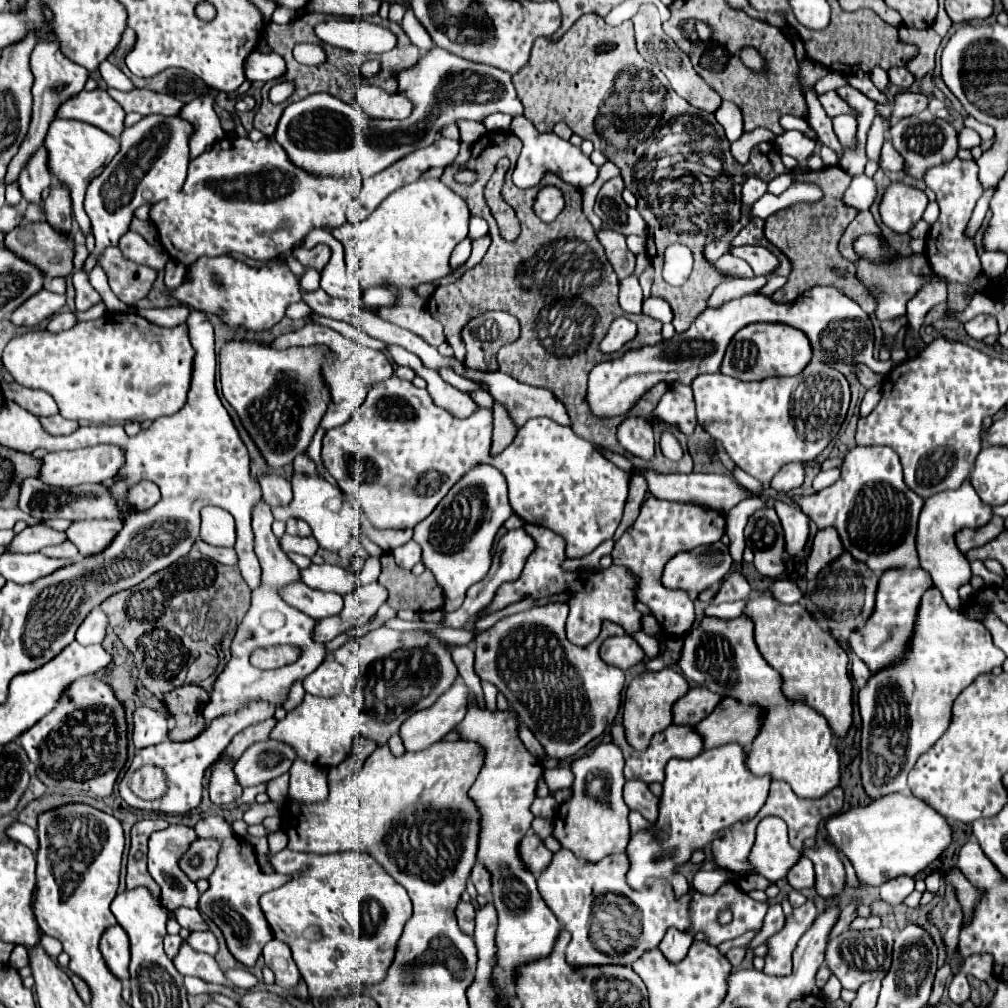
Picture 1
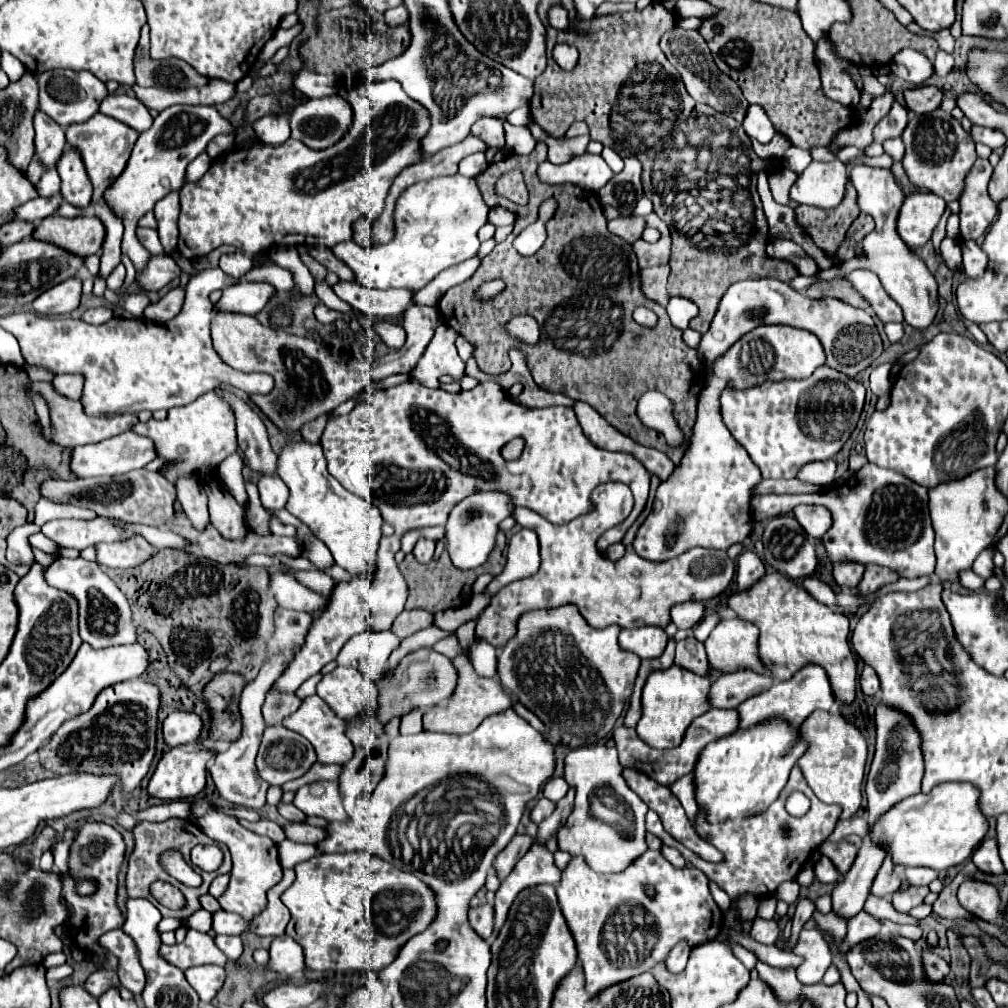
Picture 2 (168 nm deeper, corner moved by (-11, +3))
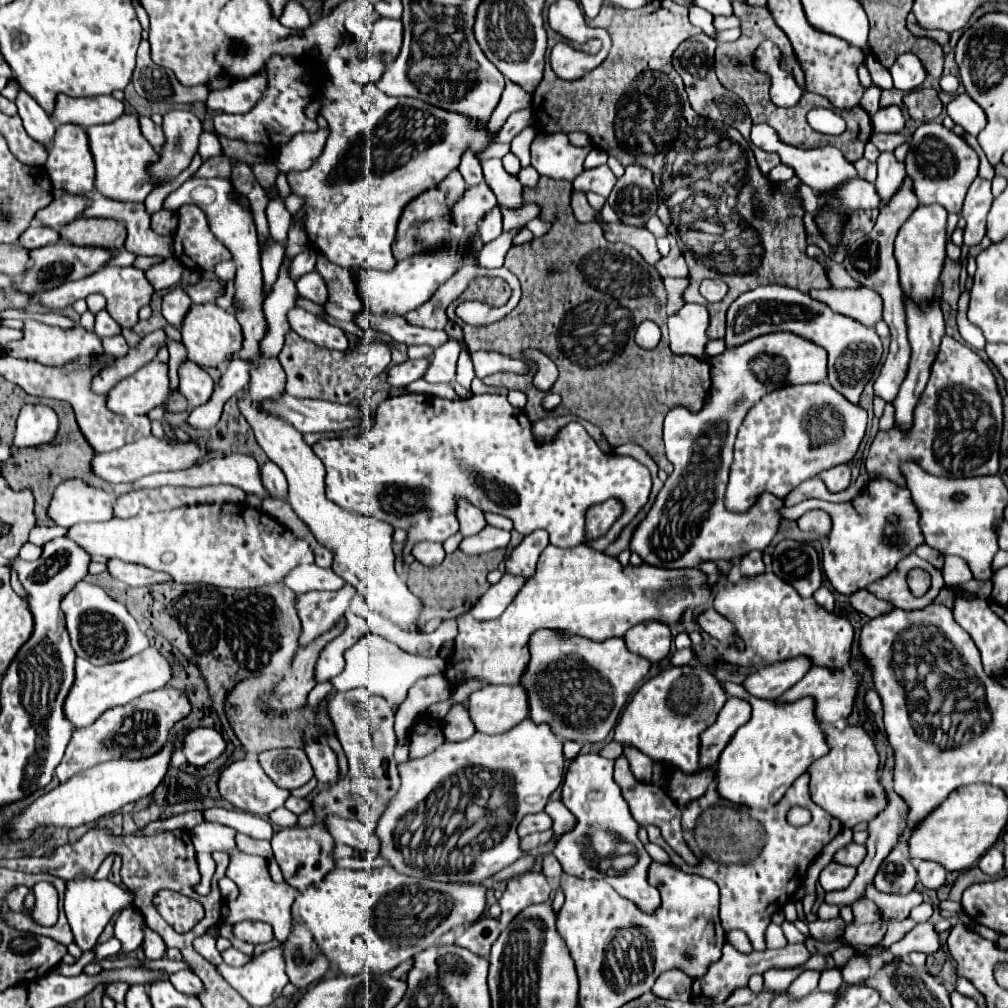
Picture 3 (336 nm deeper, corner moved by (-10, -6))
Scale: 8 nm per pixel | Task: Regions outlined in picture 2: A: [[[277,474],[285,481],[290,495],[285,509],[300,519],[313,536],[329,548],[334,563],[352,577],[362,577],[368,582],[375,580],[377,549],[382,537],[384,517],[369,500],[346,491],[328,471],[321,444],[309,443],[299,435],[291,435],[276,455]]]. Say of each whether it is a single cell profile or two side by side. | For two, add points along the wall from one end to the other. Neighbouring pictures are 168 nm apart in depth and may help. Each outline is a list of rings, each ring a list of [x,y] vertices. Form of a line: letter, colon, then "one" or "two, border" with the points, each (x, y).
A: one

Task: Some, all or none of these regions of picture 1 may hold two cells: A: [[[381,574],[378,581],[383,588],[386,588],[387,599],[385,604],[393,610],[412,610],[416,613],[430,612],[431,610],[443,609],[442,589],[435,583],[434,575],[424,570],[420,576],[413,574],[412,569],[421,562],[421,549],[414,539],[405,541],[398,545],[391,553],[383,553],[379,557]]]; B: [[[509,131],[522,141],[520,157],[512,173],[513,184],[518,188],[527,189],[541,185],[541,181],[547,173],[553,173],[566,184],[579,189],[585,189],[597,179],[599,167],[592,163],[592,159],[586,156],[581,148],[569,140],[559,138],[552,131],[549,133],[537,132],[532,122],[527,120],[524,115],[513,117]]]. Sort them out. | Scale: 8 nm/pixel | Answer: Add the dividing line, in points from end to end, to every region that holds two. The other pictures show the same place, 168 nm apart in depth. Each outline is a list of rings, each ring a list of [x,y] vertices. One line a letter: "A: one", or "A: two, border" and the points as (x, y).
A: two, border (391, 553), (390, 555), (399, 567), (404, 567), (411, 571)
B: one

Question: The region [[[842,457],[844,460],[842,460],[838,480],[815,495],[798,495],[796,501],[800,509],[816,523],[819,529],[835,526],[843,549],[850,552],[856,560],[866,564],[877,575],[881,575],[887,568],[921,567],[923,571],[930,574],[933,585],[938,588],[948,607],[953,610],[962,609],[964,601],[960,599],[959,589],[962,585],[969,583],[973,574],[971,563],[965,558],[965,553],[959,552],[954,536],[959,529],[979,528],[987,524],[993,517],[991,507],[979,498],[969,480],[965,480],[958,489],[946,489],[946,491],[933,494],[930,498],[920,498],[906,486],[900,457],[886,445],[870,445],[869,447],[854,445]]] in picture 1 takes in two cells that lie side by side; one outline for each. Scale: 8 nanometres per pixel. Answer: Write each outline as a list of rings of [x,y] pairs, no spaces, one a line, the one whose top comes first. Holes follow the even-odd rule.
[[[854,445],[842,457],[838,480],[815,495],[798,495],[797,505],[817,528],[835,526],[843,549],[877,575],[887,568],[919,567],[915,536],[925,499],[906,486],[898,454],[886,445]]]
[[[969,480],[958,489],[938,492],[925,499],[919,514],[915,546],[919,559],[919,567],[930,574],[933,585],[938,588],[943,599],[953,610],[962,609],[964,601],[960,599],[959,589],[968,584],[971,576],[971,563],[965,558],[965,553],[959,552],[954,536],[962,528],[979,528],[987,524],[993,517],[991,507],[984,503],[978,493],[970,485]]]

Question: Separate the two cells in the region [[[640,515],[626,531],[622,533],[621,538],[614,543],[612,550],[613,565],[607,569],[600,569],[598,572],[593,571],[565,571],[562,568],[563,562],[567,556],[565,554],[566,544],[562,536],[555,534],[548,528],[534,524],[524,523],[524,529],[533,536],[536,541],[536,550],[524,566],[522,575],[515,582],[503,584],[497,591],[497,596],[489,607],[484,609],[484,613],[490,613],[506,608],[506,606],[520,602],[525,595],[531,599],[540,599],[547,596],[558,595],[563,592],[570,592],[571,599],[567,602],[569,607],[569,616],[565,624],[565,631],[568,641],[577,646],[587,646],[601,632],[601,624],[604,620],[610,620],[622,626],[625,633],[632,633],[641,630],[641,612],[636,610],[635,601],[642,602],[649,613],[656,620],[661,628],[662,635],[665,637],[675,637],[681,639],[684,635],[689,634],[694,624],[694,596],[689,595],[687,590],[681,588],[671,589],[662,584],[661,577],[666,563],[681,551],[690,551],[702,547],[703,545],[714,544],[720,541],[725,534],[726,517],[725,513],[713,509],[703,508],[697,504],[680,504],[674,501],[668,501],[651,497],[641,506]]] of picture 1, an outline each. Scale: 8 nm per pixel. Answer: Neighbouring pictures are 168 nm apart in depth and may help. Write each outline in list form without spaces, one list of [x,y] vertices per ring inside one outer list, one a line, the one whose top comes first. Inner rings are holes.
[[[651,497],[641,506],[640,515],[621,538],[614,543],[613,565],[622,565],[637,579],[635,599],[649,608],[665,637],[681,639],[689,634],[694,624],[694,596],[681,588],[671,589],[662,584],[661,577],[666,563],[681,551],[690,551],[703,545],[720,541],[725,534],[725,513],[703,508],[697,504],[680,504]]]
[[[524,523],[526,532],[529,532],[536,541],[536,550],[524,566],[522,575],[515,582],[503,584],[497,591],[497,596],[484,613],[490,613],[506,608],[506,606],[520,602],[525,595],[531,599],[540,599],[547,596],[570,592],[571,599],[567,602],[569,616],[565,624],[568,641],[577,646],[587,646],[601,632],[604,620],[610,620],[622,626],[625,633],[641,630],[641,612],[636,610],[634,587],[637,579],[622,565],[612,565],[607,569],[593,571],[565,571],[562,568],[567,556],[566,544],[562,536],[555,534],[548,528]]]

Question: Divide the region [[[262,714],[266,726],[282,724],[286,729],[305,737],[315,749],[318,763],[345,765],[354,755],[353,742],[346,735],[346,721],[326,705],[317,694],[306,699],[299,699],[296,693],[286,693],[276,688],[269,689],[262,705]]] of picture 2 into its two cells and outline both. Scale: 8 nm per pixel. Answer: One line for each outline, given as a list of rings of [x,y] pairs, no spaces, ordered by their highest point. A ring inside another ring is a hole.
[[[276,688],[269,689],[262,705],[262,714],[266,720],[266,726],[282,724],[285,717],[297,711],[303,700],[296,693],[286,693]]]
[[[317,694],[303,699],[299,709],[285,717],[282,725],[309,741],[313,749],[315,749],[318,763],[342,766],[353,758],[354,746],[346,735],[346,721],[337,717],[337,714],[333,713],[329,705],[326,705],[325,701],[318,697]]]

